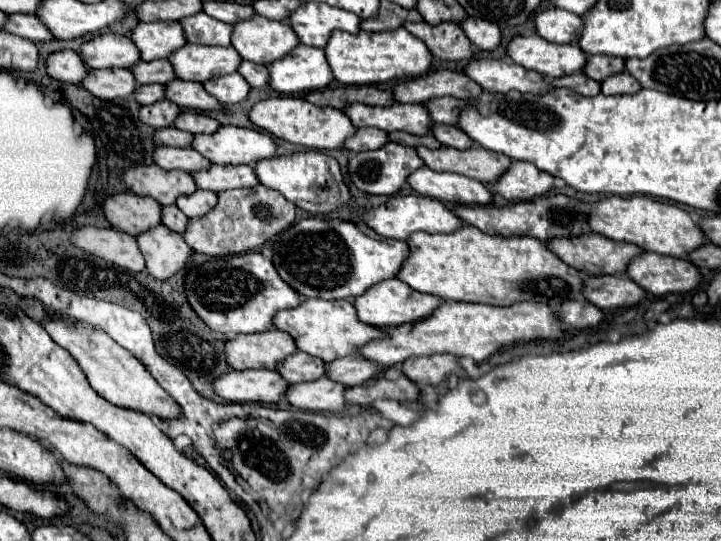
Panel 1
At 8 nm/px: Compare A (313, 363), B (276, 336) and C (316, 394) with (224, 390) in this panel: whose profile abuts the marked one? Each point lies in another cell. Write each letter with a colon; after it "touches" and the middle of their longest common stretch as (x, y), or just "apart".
A: touches (283, 377)
B: touches (254, 368)
C: touches (285, 391)

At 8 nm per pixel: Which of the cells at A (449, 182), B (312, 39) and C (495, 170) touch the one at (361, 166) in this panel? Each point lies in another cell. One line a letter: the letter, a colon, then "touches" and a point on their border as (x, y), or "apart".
A: touches (413, 172)
B: apart
C: touches (420, 156)

